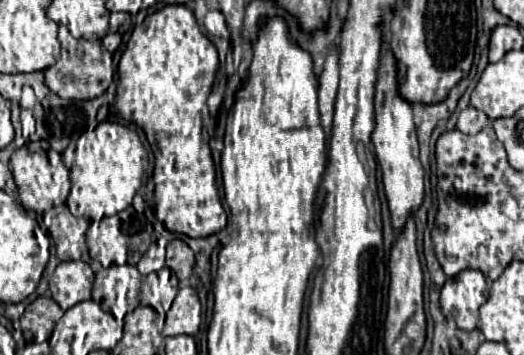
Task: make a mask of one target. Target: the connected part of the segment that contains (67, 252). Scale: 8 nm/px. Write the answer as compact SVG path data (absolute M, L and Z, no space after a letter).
M56 206L43 215L43 223L56 244L60 260L80 260L87 253L86 230L90 226L88 218L76 218L70 214L68 206Z

